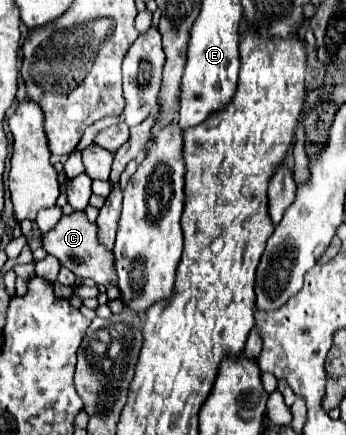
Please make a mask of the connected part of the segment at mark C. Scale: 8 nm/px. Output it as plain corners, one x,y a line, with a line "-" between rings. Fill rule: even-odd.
75,211
73,215
61,217
61,221
47,235
43,235
43,249
49,255
55,255
63,267
67,267
81,279
89,279
93,283
103,285
107,285
109,281
117,281
113,267
113,253
101,249
101,245
97,243
97,225
91,225
85,213

